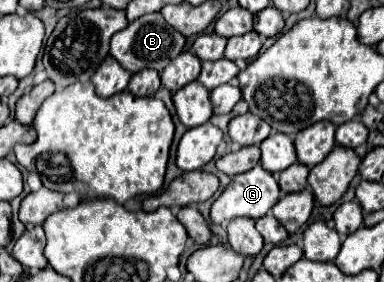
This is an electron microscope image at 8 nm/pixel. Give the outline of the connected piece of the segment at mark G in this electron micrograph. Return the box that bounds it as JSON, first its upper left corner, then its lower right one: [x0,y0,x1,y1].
[210,164,280,224]

